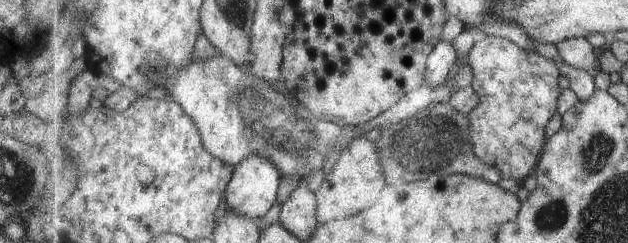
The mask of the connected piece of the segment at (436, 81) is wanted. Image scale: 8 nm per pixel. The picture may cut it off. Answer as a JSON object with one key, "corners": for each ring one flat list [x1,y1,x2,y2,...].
{"corners":[[452,40,438,43,433,54,429,56,426,84,434,89,446,85,446,80,450,80,456,70,456,62,458,54,456,48,452,46]]}

